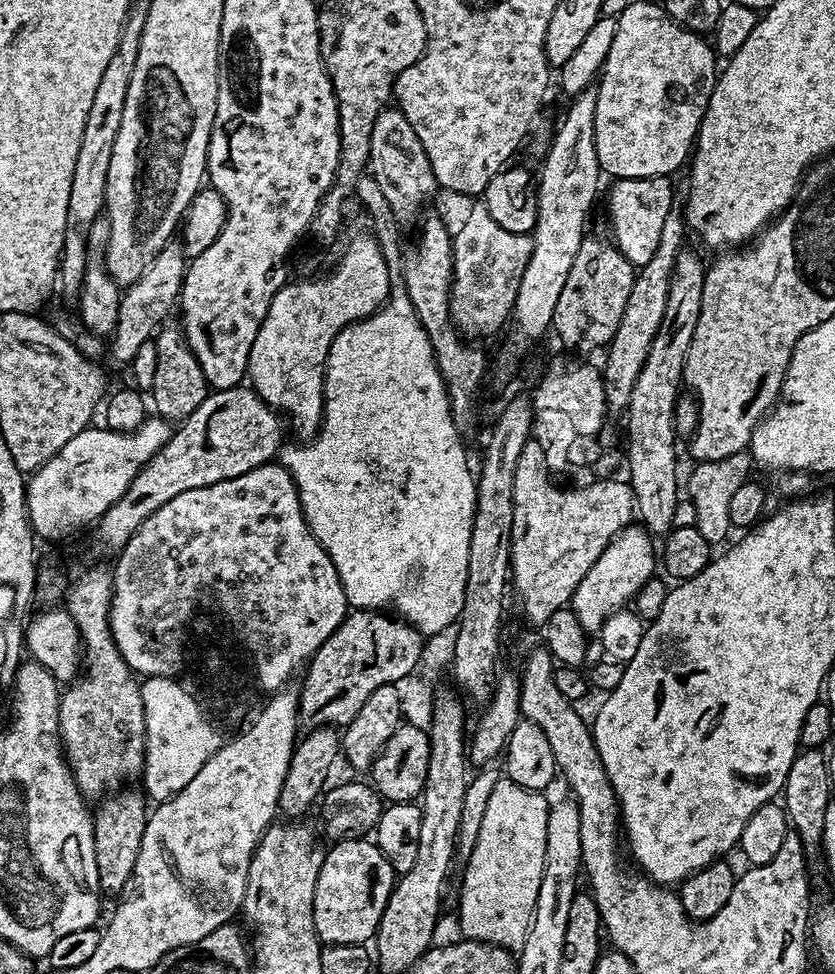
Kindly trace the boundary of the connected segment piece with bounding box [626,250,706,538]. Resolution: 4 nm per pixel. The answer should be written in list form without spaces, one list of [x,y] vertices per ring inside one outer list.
[[[681,250],[674,262],[669,282],[666,310],[659,323],[658,334],[650,342],[650,352],[638,370],[638,382],[630,390],[628,415],[628,476],[636,498],[638,520],[653,537],[660,538],[672,531],[676,493],[676,395],[682,389],[686,350],[690,350],[690,338],[694,338],[694,326],[698,326],[698,314],[702,310],[702,286],[706,260],[696,252]]]

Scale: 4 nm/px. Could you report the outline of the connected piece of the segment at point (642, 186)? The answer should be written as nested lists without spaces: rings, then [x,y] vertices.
[[[667,176],[616,180],[608,192],[608,224],[612,227],[611,239],[617,250],[633,266],[649,262],[658,247],[658,238],[661,237],[666,214],[669,214],[674,201],[672,182]]]

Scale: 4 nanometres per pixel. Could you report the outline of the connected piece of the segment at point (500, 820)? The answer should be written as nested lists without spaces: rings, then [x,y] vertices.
[[[502,778],[494,791],[490,793],[490,802],[486,802],[486,814],[482,817],[482,830],[478,830],[478,842],[474,842],[474,850],[470,854],[467,864],[463,865],[464,881],[460,884],[460,933],[465,940],[477,940],[493,944],[505,950],[519,950],[524,945],[524,939],[528,933],[528,927],[532,921],[534,902],[538,898],[538,886],[542,882],[542,870],[544,869],[544,851],[546,850],[546,818],[550,807],[544,792],[531,792],[522,786],[518,786],[513,780]]]

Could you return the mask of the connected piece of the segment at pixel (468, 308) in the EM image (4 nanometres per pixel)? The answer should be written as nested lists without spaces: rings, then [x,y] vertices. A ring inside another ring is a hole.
[[[484,206],[469,210],[468,217],[461,222],[460,229],[455,229],[452,238],[452,300],[448,304],[452,321],[465,337],[488,336],[498,331],[504,323],[509,323],[514,298],[518,294],[518,282],[522,282],[522,270],[526,270],[531,253],[531,235],[504,230]]]

